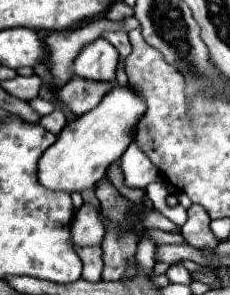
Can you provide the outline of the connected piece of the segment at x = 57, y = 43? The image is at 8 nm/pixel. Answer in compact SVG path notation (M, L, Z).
M128 17L122 23L112 23L108 19L94 19L90 23L84 23L72 31L62 31L62 33L50 33L46 37L46 47L50 51L50 71L54 75L56 85L64 85L72 73L72 61L74 57L80 53L80 49L98 39L102 35L102 31L110 29L110 31L132 31L138 29L138 19L136 17Z

